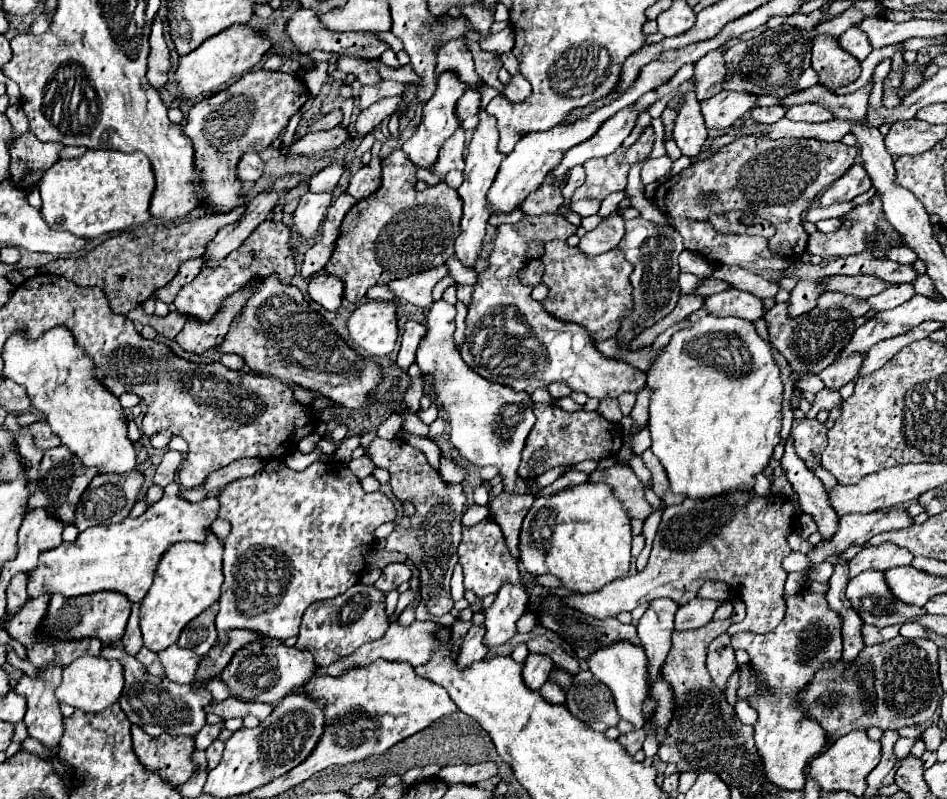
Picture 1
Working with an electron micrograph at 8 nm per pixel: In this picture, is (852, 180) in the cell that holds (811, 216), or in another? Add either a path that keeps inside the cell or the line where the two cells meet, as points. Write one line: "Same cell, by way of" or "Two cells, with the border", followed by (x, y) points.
Two cells, with the border (820, 207), (830, 207), (836, 204), (852, 201)

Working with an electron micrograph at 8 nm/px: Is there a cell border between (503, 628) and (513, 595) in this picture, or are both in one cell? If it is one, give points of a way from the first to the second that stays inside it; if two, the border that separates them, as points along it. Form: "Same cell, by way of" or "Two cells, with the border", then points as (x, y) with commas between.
Same cell, by way of (509, 619)

